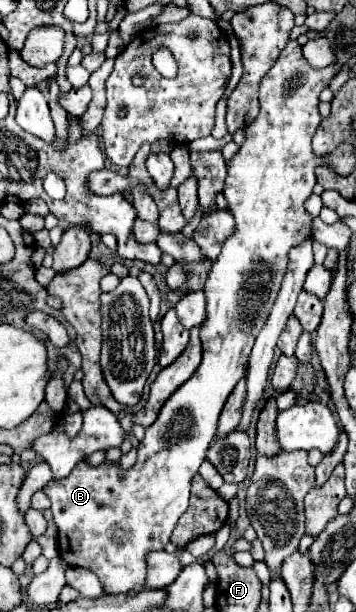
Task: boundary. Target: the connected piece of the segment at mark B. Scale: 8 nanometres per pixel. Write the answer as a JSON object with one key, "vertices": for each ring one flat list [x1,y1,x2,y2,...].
{"vertices":[[288,42,286,48,282,50,280,58,274,62,274,66,268,70,268,74,262,78,260,82,260,114,254,118,254,122,246,128,246,140,244,144,240,146,238,154,234,154,228,162,226,162,226,168,228,168,228,176,226,176,226,184,224,184,224,196,226,196,226,202,228,202,228,210,230,214,234,216,236,220,236,228,234,228,234,234,228,236,228,240,224,242,222,246,222,252,220,256,216,258,216,262,212,264,212,270,208,274,208,280,206,280,206,286,204,286,204,294,206,294,206,300,208,300,208,306,206,306,206,322,200,330,200,338,202,338,202,364,198,366,198,370,192,374,192,378,188,382,184,382,180,388,176,388,170,398,162,404,160,412,158,412,158,418,152,426,146,428,146,436,144,440,138,444,138,458,136,458,136,464,128,470,122,470,118,462,102,462,100,466,90,466,86,460,84,462,78,462,76,468,66,476,66,478,60,478,60,480,50,480,42,490,44,494,50,498,52,502,52,514,54,514,54,522,58,526,58,552,60,552,60,558,66,560,68,564,72,566,82,566,82,568,88,568,92,570,100,582,102,582,102,588,104,588,104,594,126,594,128,590,142,590,144,588,144,578,146,578,146,556,154,550,164,550,164,546,170,542,170,534,178,522,178,518,186,512,186,508,189,506,190,500,190,480,192,476,198,472,200,464,206,460,206,450,212,442,212,438,216,436,216,426,218,426,218,416,220,416,220,410,228,398,228,394,234,390,236,382,244,376,244,364,250,356,250,350,252,350,252,342,256,340,256,334,260,332,260,328,264,326,264,318,268,318,268,310,272,308,272,302,276,300,276,290,280,290,280,282,284,278,284,270,286,270,286,264,288,264,288,250,296,244,300,244,304,238,310,236,310,222,312,222,312,216,308,214,308,210,304,208,304,202,306,198,312,194,312,188,316,184,316,166,320,166,320,158,314,154,310,142,312,142,312,136,316,132,316,128,320,126,320,112,318,112,318,96,320,92,328,86,328,82,336,76,336,68,334,66,328,66,328,68,322,68,322,70,314,70,306,64,304,56,302,56,302,48,298,42]]}

